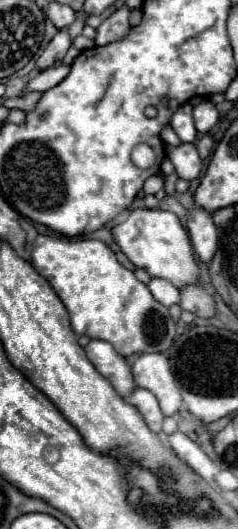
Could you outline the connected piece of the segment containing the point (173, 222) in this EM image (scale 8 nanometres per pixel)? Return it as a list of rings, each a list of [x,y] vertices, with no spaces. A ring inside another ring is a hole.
[[[136,209],[130,211],[124,223],[118,223],[114,229],[114,239],[126,257],[140,269],[146,269],[150,277],[160,277],[170,281],[174,287],[182,289],[194,285],[198,279],[198,263],[194,259],[194,249],[188,237],[188,231],[182,227],[180,219],[162,209]]]

